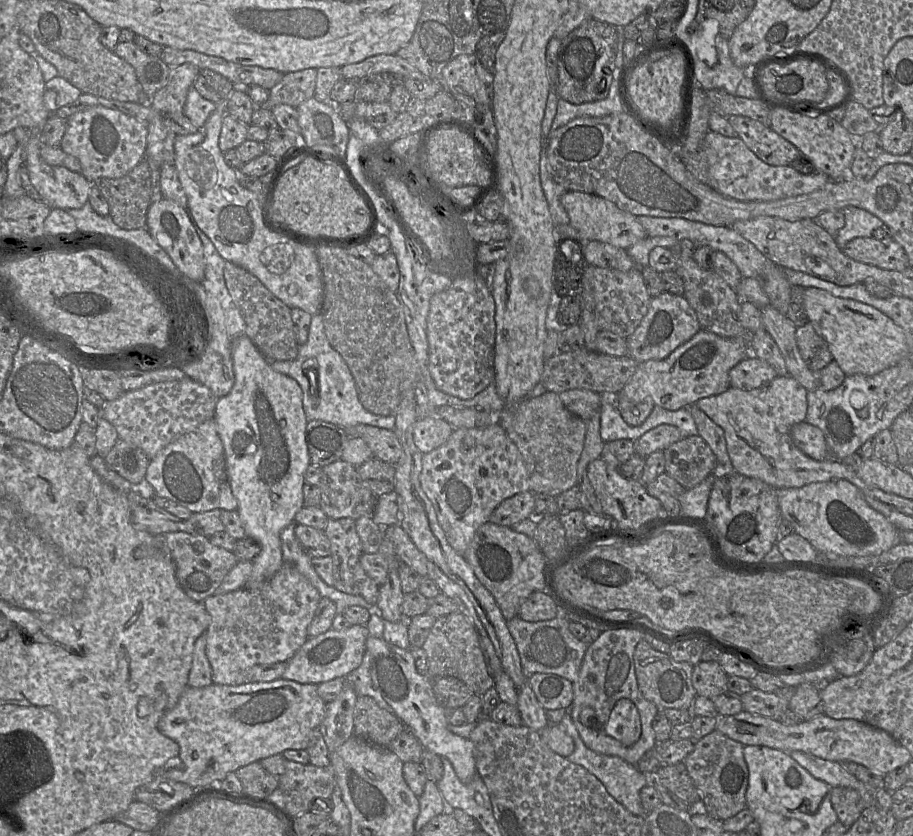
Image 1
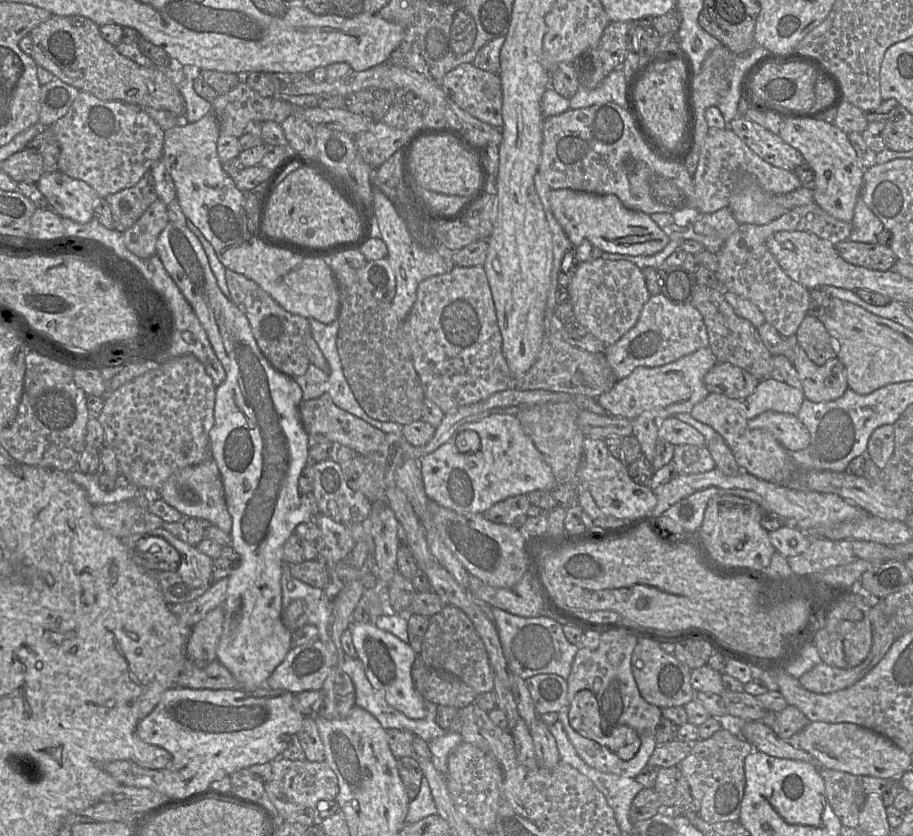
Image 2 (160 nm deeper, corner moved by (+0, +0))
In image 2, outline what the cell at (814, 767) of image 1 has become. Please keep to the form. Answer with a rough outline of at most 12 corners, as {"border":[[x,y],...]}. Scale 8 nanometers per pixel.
{"border":[[762,721],[741,722],[740,736],[759,752],[819,766]]}

